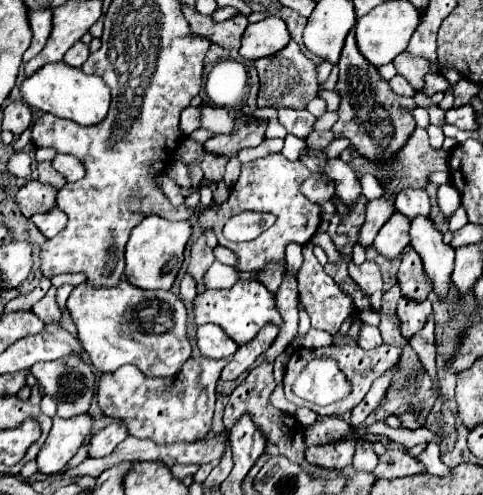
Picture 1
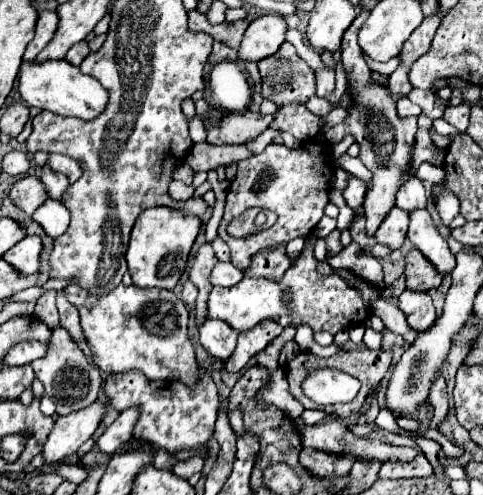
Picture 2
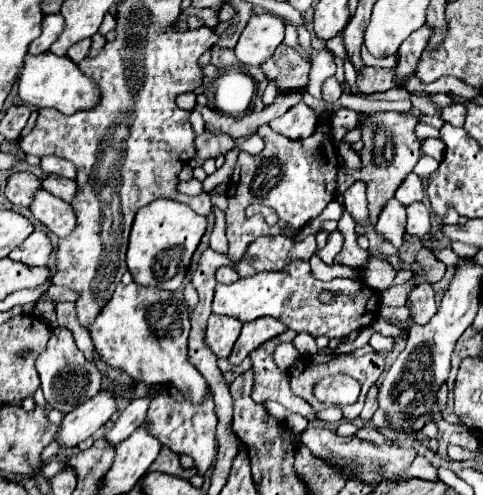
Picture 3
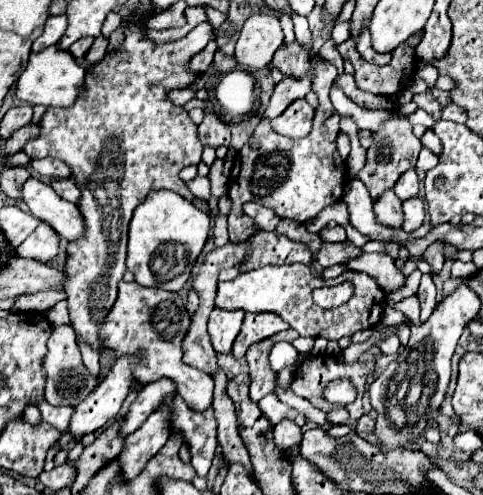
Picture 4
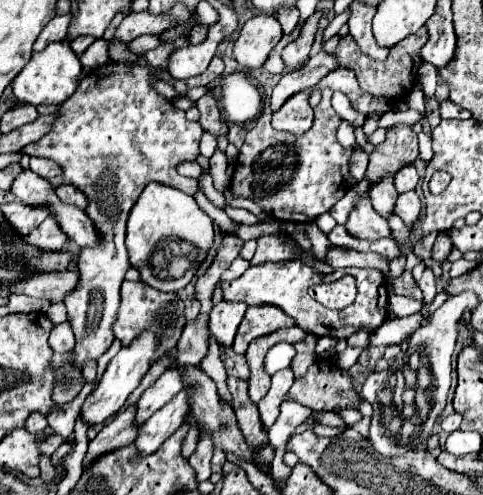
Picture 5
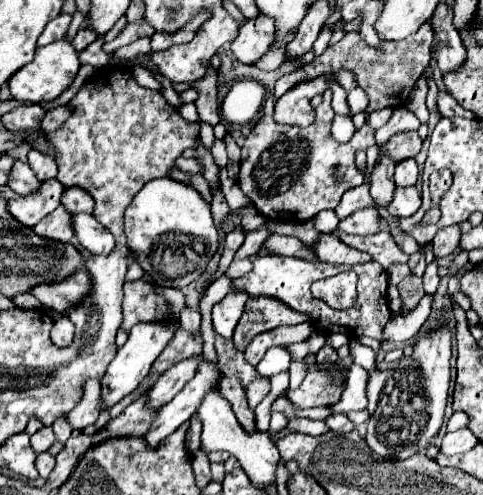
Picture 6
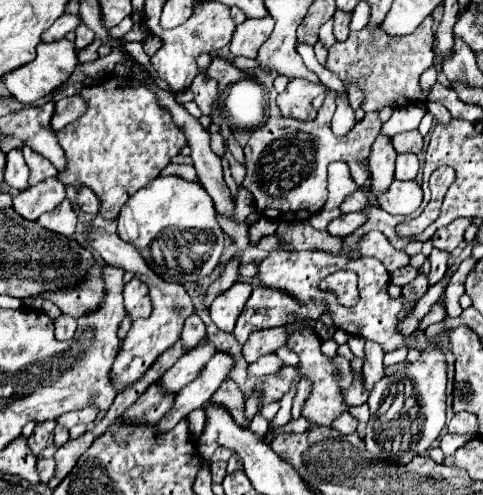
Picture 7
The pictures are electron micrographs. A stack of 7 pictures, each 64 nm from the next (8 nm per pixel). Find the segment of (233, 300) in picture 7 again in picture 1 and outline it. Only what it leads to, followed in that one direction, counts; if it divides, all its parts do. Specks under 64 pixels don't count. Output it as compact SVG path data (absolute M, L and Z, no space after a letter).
M202 324L196 338L202 356L206 358L228 358L238 348L238 344L232 342L232 338L218 324Z

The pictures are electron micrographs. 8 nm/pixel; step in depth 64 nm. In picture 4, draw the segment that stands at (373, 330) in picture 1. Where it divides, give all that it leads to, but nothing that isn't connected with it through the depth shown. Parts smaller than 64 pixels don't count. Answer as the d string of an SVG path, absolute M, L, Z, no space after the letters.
M392 335L390 338L386 338L386 340L381 340L378 346L380 346L380 350L383 354L393 355L400 349L401 343L396 335Z

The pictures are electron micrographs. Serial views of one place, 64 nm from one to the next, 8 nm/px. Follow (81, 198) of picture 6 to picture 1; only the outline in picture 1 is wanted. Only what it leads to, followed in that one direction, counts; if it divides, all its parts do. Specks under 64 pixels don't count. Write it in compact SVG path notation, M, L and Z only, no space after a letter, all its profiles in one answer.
M40 162L40 164L38 164L38 174L40 174L40 176L38 176L40 182L50 184L50 186L56 188L56 190L60 190L60 188L64 186L64 176L60 176L60 172L56 172L50 162Z

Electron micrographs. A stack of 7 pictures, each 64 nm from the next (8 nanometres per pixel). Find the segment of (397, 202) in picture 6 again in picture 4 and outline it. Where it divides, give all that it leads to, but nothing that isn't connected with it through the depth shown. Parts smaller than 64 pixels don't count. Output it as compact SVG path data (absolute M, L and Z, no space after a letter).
M414 198L414 200L404 200L402 202L402 210L404 210L404 224L402 224L402 230L404 232L412 232L416 230L422 220L424 220L424 204L420 198Z

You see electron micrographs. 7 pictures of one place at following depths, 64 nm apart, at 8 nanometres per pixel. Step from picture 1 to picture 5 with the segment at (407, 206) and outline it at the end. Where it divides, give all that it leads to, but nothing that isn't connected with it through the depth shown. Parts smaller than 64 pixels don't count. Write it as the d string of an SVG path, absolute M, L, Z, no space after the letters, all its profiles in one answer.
M406 164L400 172L396 172L394 184L396 184L396 190L398 190L398 192L414 190L416 184L418 184L418 172L416 172L414 164Z

